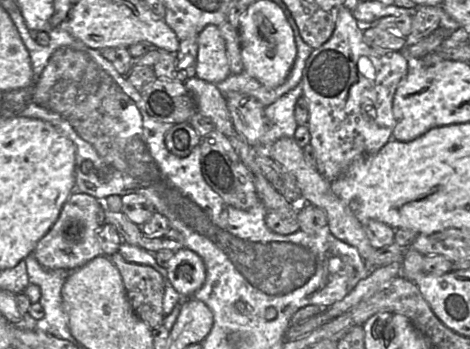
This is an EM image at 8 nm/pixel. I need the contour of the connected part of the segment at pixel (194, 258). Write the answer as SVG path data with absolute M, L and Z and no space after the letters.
M186 247L175 252L166 270L171 284L182 297L192 296L206 280L202 258Z

